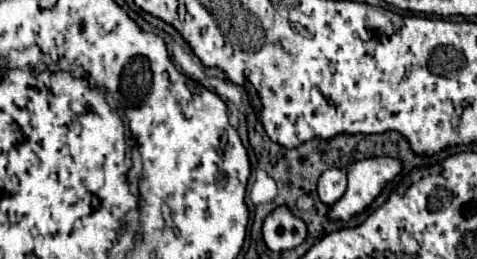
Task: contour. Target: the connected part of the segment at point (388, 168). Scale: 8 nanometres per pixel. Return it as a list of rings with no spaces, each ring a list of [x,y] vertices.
[[[371,158],[355,162],[347,168],[349,186],[343,198],[329,212],[331,220],[347,220],[363,212],[383,186],[402,172],[402,165],[395,158]]]

